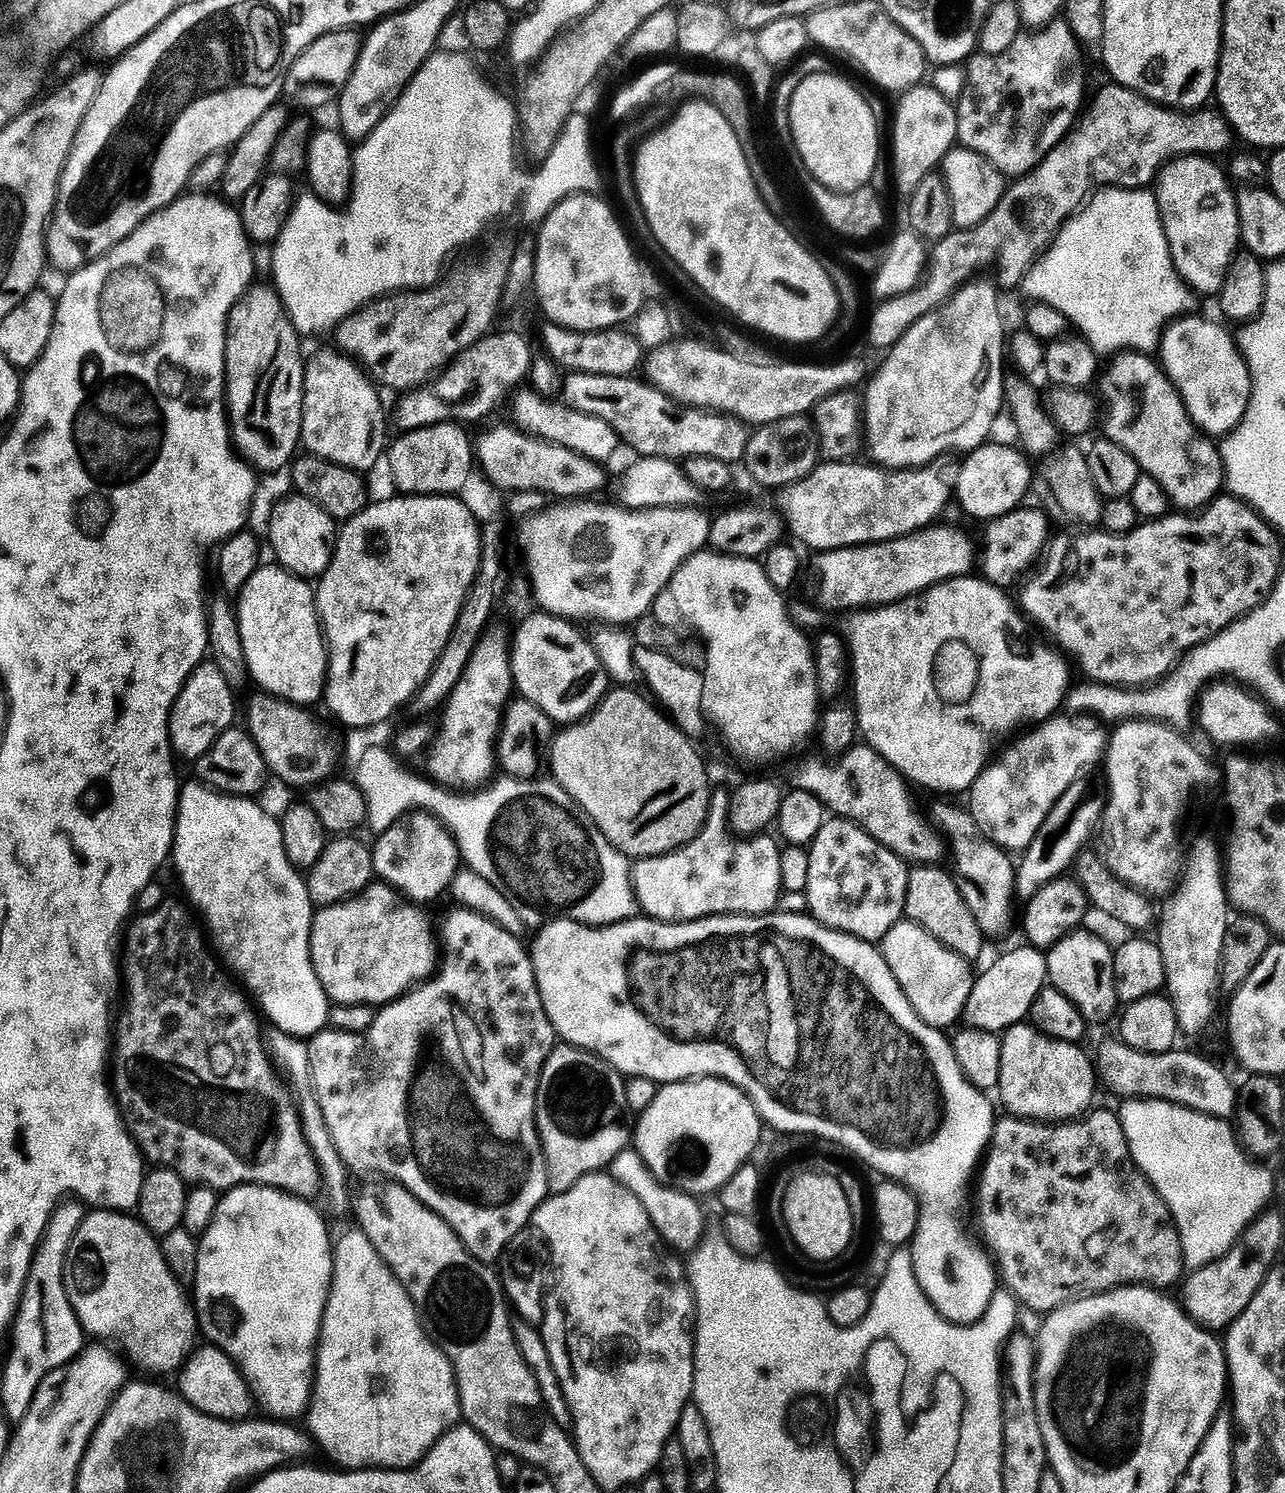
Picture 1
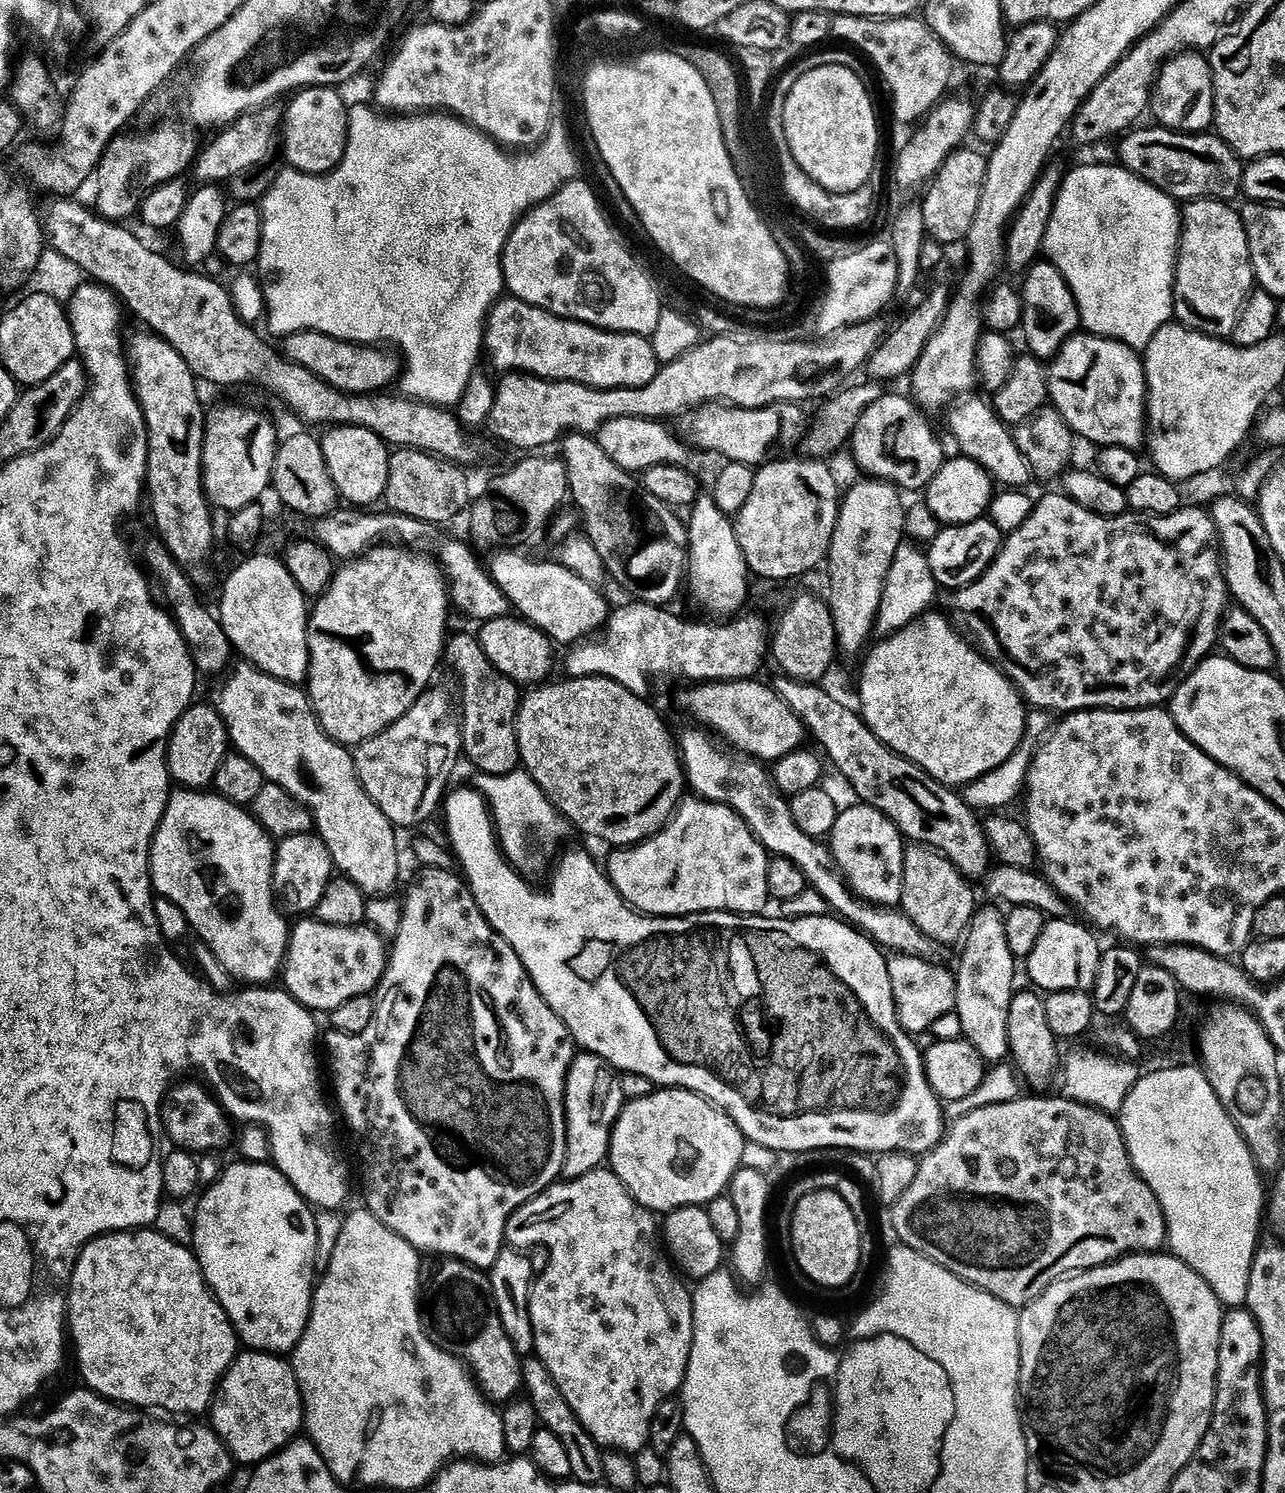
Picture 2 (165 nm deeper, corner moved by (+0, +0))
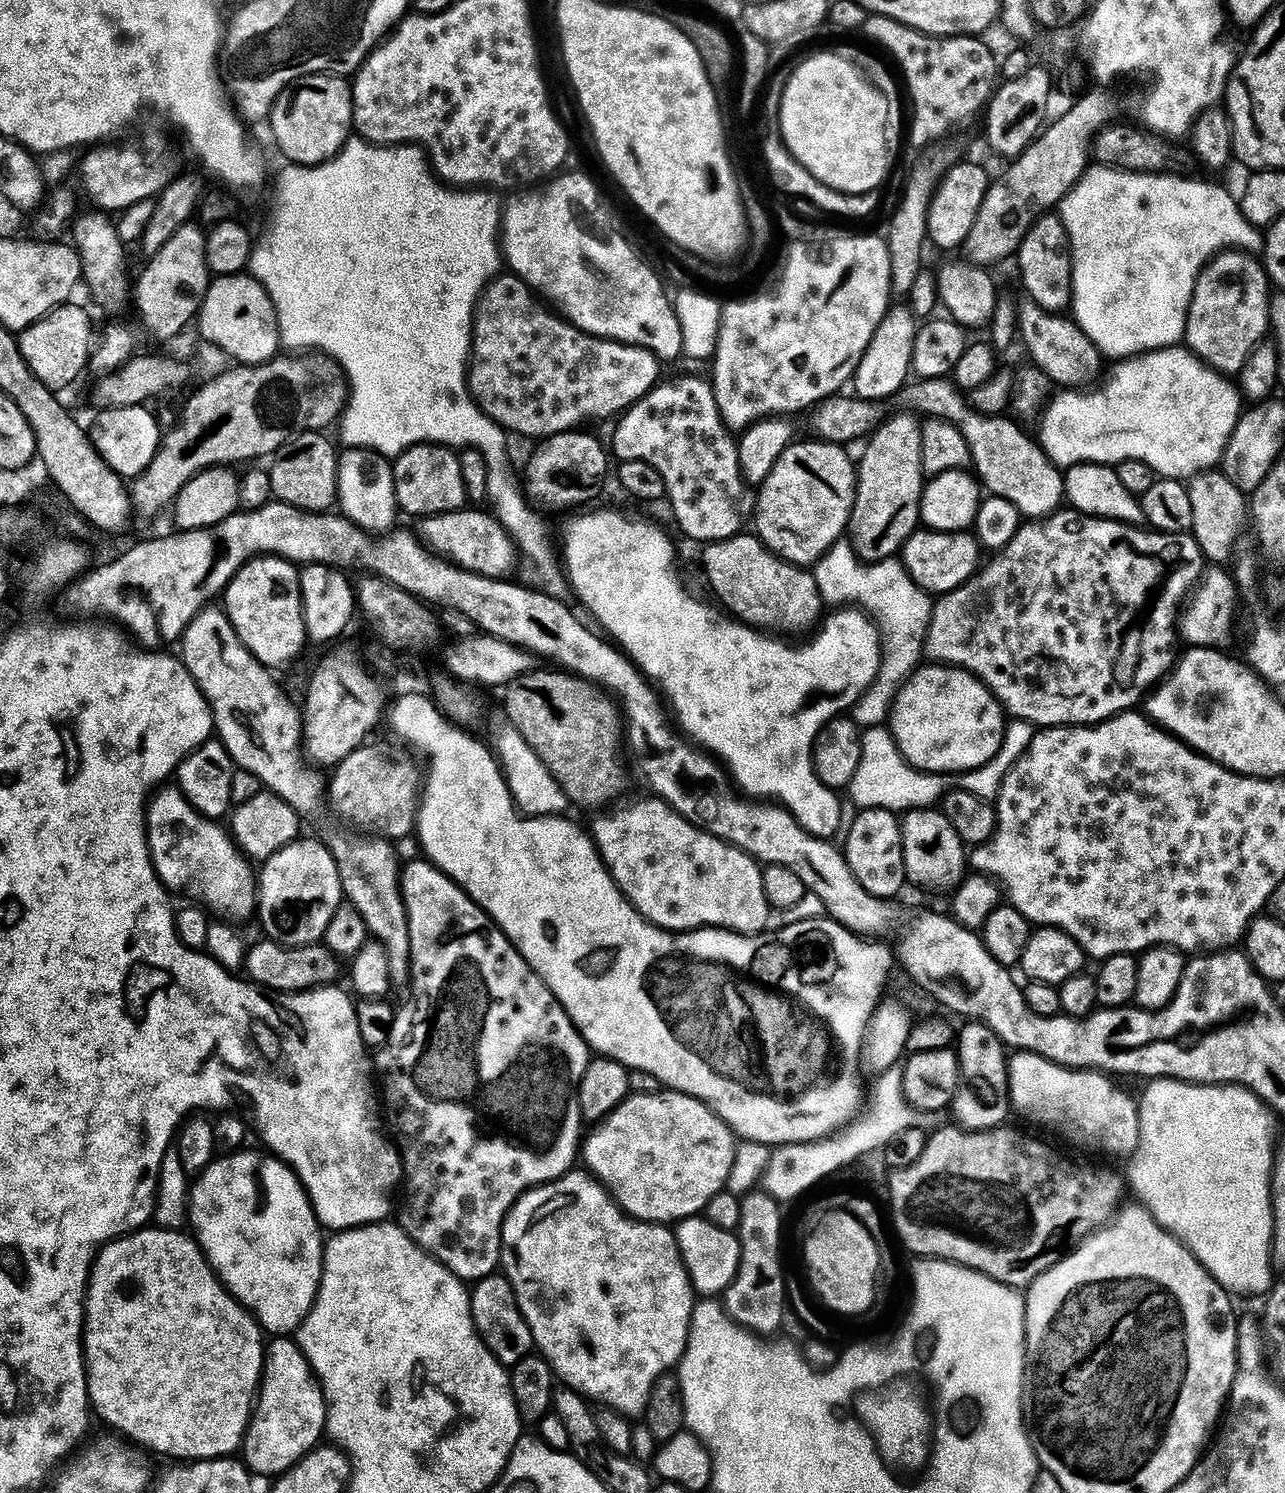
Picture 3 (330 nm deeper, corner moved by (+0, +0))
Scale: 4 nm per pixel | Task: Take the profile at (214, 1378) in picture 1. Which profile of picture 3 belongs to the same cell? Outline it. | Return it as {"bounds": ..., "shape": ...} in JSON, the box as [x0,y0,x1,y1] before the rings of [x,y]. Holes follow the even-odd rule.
{"bounds":[242,1338,328,1477],"shape":[[[292,1338],[269,1339],[264,1353],[260,1391],[242,1445],[244,1467],[257,1477],[283,1476],[318,1447],[326,1430],[327,1419],[328,1405],[324,1401],[324,1392],[299,1344]]]}

